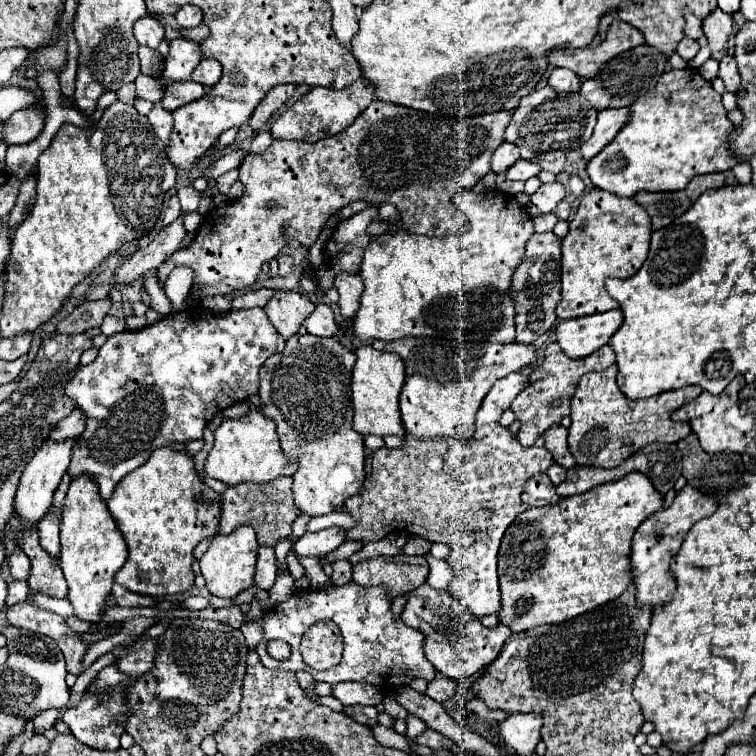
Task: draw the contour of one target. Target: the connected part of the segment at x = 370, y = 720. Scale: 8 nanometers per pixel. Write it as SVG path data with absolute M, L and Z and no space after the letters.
M346 706L344 712L354 718L356 722L360 724L366 724L366 726L376 726L378 724L378 710L374 706Z

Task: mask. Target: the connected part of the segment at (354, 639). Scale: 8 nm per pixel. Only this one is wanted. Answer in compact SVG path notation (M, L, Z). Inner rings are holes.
M350 582L346 586L334 586L328 592L318 590L298 590L286 602L274 606L264 620L264 642L256 646L256 652L264 666L268 668L286 668L286 670L304 670L310 672L316 680L338 684L346 680L354 682L368 682L380 688L398 688L410 684L414 678L426 678L428 682L436 676L436 670L422 652L424 634L418 630L408 628L402 620L394 620L390 612L390 602L384 596L384 588L360 588L358 584ZM320 618L330 618L340 626L344 638L344 654L342 662L330 670L318 672L300 660L300 638L304 630ZM268 640L284 640L290 644L292 654L286 660L276 660L268 654L266 644Z

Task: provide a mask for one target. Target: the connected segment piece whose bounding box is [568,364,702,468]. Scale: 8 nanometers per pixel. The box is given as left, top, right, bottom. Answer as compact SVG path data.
M612 364L602 372L584 374L580 384L576 386L570 406L572 424L568 428L568 448L576 458L576 464L614 468L644 444L650 444L654 440L678 442L690 434L690 426L686 422L672 422L670 414L686 402L694 400L702 392L700 386L668 390L660 396L650 396L648 400L628 400L616 386L616 374L618 366Z

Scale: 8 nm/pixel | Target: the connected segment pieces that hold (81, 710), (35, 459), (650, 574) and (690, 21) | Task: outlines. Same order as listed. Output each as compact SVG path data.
M92 682L88 686L86 698L82 698L82 702L78 706L68 708L68 712L64 712L64 716L62 716L62 720L70 726L72 734L82 744L86 744L90 748L96 748L96 750L118 750L120 748L120 736L124 732L122 722L112 720L118 714L128 714L128 708L124 706L124 690L110 690L108 694L96 696L94 682Z
M46 440L46 444L26 464L26 468L22 472L22 478L20 478L20 484L18 484L16 498L14 498L14 512L22 522L32 524L32 526L38 524L44 518L44 514L48 512L48 508L52 506L54 492L56 492L62 476L66 474L72 446L74 446L74 440L68 440L68 442L50 442L50 440Z
M686 484L676 494L670 508L654 512L652 516L648 516L640 524L640 528L634 532L632 550L630 550L632 584L636 588L636 602L640 608L644 608L644 606L656 608L656 606L664 606L672 600L674 590L676 590L676 586L674 586L676 582L670 574L670 562L676 556L676 552L680 550L680 544L682 544L686 532L692 528L692 524L714 514L716 508L718 508L718 502L712 496L704 496Z
M687 8L684 9L684 17L686 22L686 36L688 38L694 38L694 40L698 40L700 36L704 36L701 20L696 18Z

